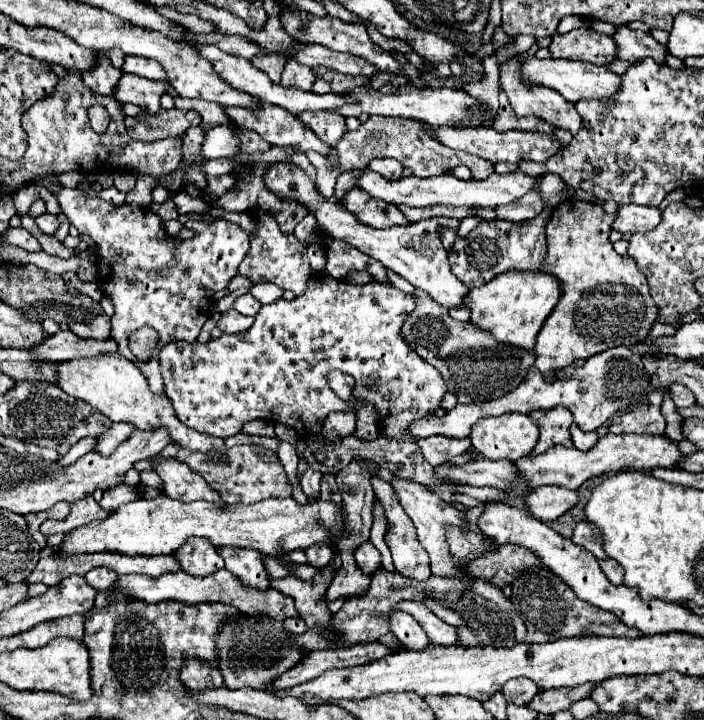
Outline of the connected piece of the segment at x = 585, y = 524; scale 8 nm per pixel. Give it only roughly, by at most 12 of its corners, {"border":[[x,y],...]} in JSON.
{"border":[[581,521],[575,527],[573,543],[607,559],[603,533]]}

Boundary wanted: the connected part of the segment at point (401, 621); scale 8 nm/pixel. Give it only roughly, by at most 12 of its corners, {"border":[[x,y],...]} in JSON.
{"border":[[391,609],[389,629],[407,649],[429,643],[419,623]]}

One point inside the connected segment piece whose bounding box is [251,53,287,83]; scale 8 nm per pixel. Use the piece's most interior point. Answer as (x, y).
(272, 63)

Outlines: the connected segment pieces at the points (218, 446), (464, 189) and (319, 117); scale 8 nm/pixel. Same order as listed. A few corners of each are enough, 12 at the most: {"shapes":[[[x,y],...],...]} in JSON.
{"shapes":[[[117,353],[61,363],[59,387],[115,423],[167,427],[171,443],[227,451],[189,429]],[[365,169],[357,187],[375,199],[429,205],[497,207],[532,189],[561,203],[559,175],[520,170],[483,181],[411,175],[383,181]],[[337,111],[301,113],[301,121],[327,145],[345,135]]]}

